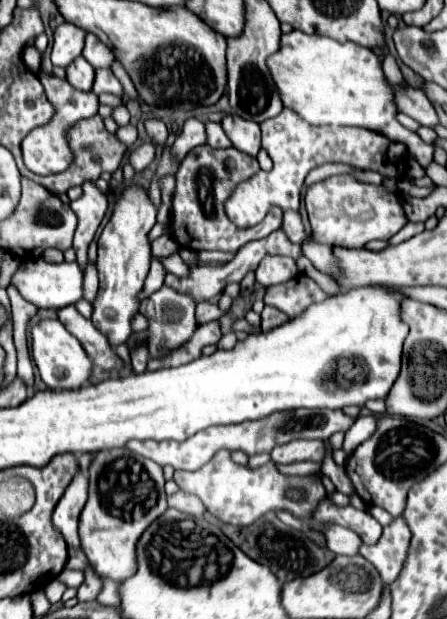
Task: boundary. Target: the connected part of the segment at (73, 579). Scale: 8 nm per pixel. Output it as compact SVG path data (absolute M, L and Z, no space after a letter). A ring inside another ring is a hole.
M64 568L64 570L62 570L62 574L60 574L58 578L60 578L64 584L68 584L70 588L80 588L80 584L84 582L84 572Z

